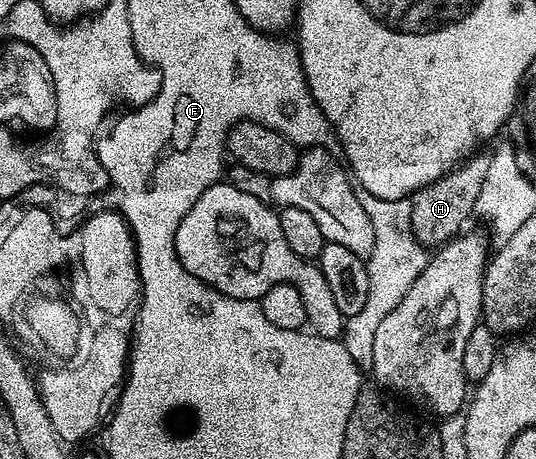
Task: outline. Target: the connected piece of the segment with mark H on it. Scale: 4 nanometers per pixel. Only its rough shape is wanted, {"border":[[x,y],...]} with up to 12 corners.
{"border":[[477,151],[412,194],[410,227],[435,251],[475,214],[490,161]]}

